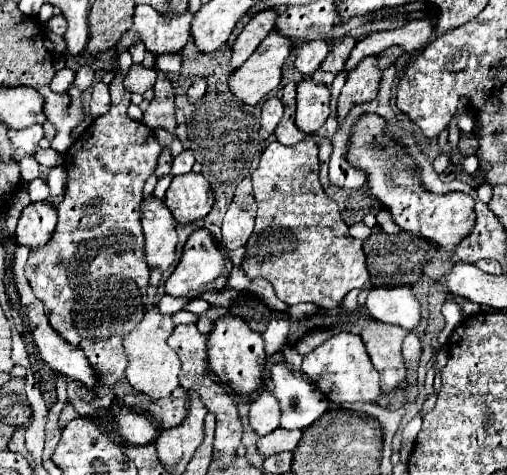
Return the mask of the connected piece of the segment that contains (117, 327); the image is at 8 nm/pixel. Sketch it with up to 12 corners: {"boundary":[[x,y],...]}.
{"boundary":[[111,108],[65,152],[57,228],[25,266],[109,408],[145,314],[139,202],[163,146]]}

